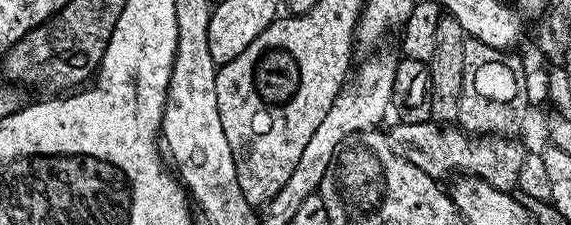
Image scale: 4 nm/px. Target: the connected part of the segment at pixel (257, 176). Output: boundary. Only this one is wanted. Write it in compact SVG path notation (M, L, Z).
M277 18L252 42L242 54L232 61L219 65L216 74L218 90L218 118L222 118L222 130L226 130L226 142L230 142L230 154L234 154L234 166L238 174L238 186L242 186L242 194L249 206L263 206L286 186L290 174L294 174L294 166L298 166L298 158L302 158L302 150L306 150L306 142L310 142L314 130L318 130L322 118L326 118L326 110L336 97L333 92L324 92L328 100L312 100L312 80L304 80L304 68L300 68L300 60L296 60L296 52L292 48L284 48L284 19Z

